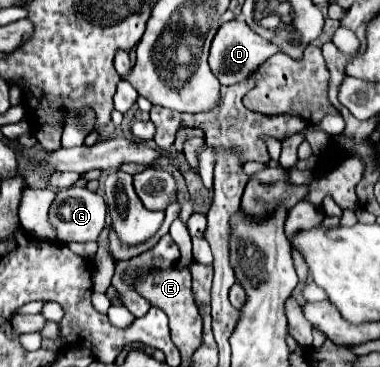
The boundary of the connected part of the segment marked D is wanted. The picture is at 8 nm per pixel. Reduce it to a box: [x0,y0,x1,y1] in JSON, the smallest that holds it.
[210,20,278,86]

